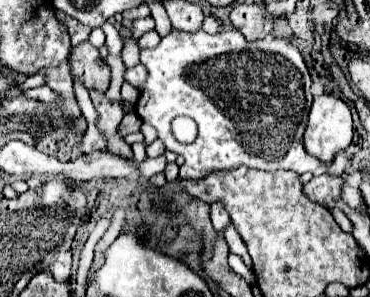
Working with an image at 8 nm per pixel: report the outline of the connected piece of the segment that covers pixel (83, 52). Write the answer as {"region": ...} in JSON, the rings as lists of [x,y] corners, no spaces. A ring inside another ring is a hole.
{"region":[[[81,42],[69,50],[69,72],[87,90],[105,92],[109,88],[111,70],[105,60],[101,60],[99,50],[89,42]]]}

